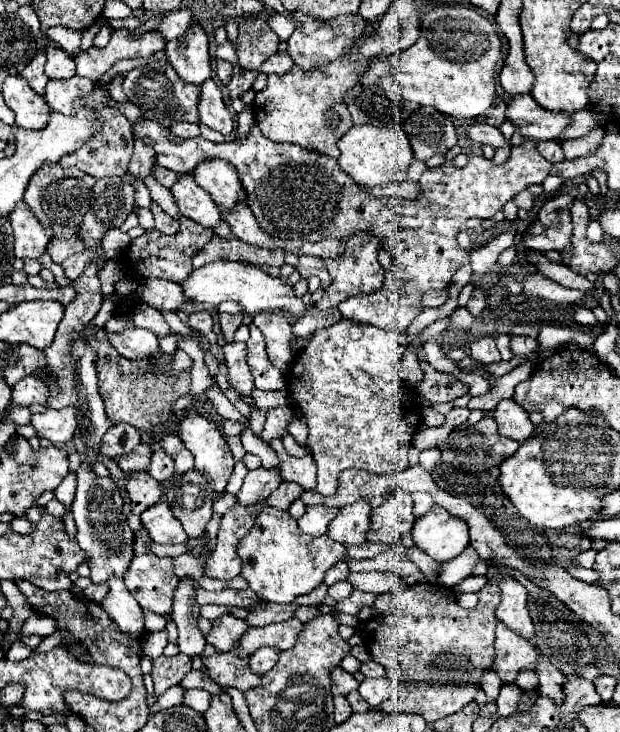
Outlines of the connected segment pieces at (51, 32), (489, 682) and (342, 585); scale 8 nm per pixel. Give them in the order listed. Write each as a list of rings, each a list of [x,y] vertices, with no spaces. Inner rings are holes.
[[[56,26],[56,28],[48,28],[48,38],[56,44],[60,44],[62,48],[66,48],[70,54],[78,54],[80,52],[80,38],[82,34],[80,32],[74,32],[74,30],[68,30],[64,26]]]
[[[490,668],[488,672],[480,672],[480,686],[484,688],[488,700],[496,700],[498,698],[498,692],[500,692],[500,686],[502,686],[502,680]]]
[[[336,582],[336,584],[332,584],[332,586],[328,588],[328,592],[332,594],[334,600],[344,600],[344,598],[348,598],[348,594],[350,594],[352,590],[354,590],[354,588],[352,588],[350,582]]]

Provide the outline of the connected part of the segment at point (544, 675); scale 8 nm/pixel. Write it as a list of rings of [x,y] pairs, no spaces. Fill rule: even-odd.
[[[540,652],[540,660],[536,664],[536,674],[540,678],[540,686],[538,692],[544,696],[550,696],[554,702],[560,704],[562,700],[562,684],[564,684],[564,674],[550,662],[550,658]]]

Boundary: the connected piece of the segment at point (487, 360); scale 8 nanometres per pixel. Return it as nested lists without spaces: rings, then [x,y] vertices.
[[[482,336],[476,342],[470,344],[470,358],[474,358],[480,364],[492,364],[500,362],[500,352],[496,350],[496,342],[492,336]]]

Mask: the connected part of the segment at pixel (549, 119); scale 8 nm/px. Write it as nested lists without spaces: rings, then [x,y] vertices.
[[[520,94],[510,100],[506,118],[520,128],[524,138],[530,140],[556,140],[572,124],[572,114],[568,112],[548,112],[540,108],[530,94]]]

